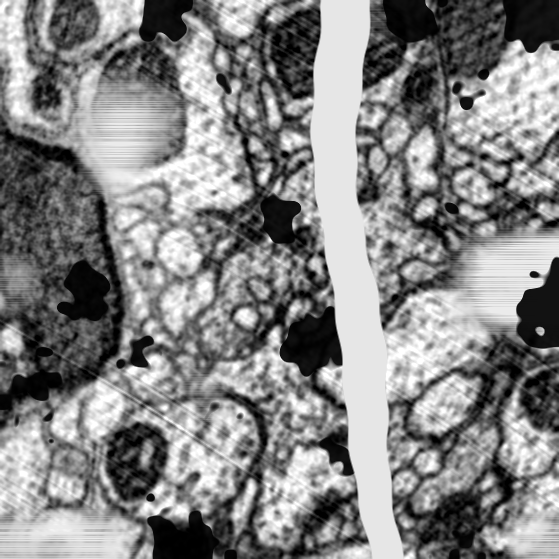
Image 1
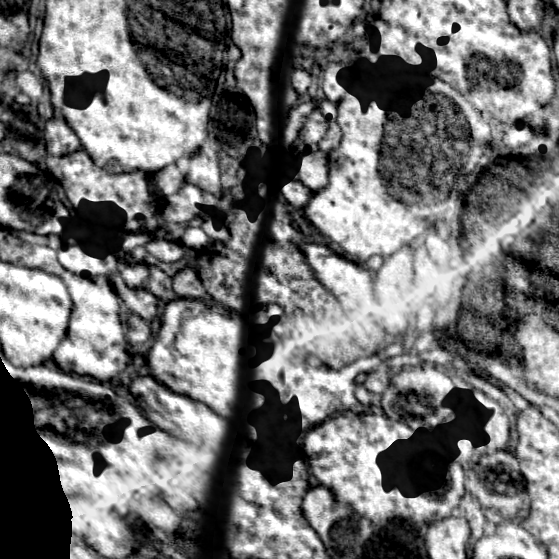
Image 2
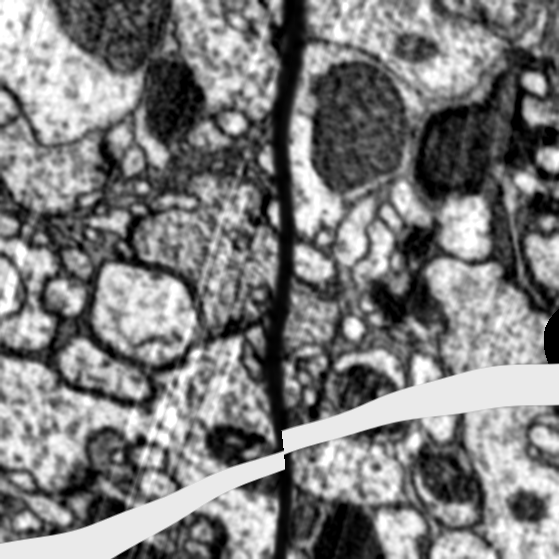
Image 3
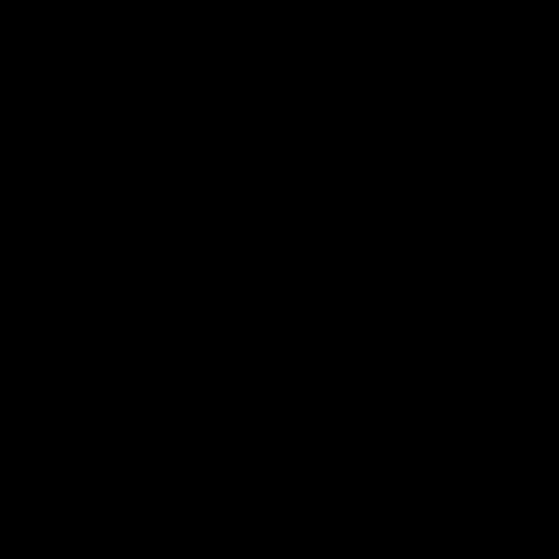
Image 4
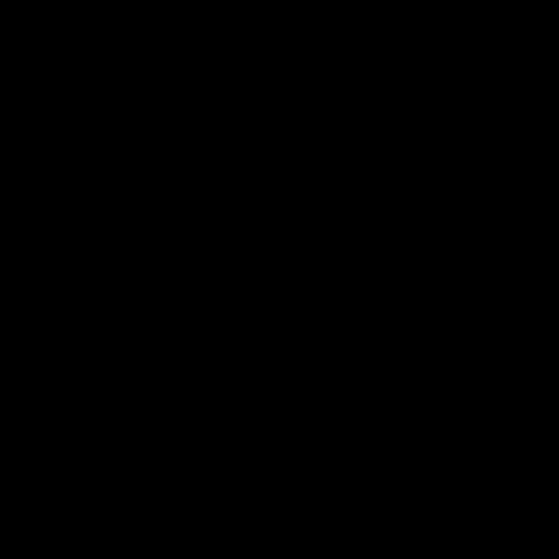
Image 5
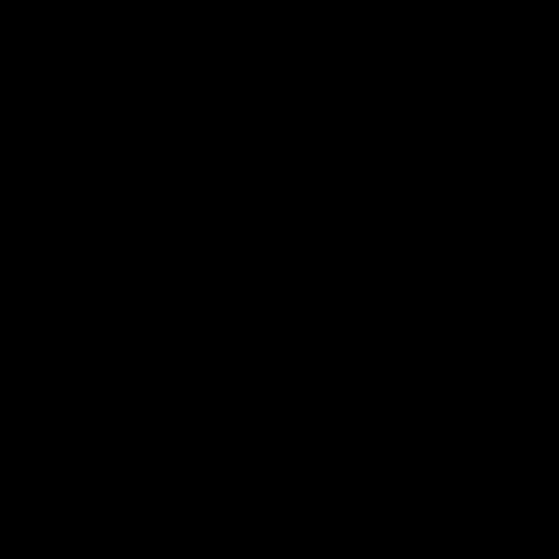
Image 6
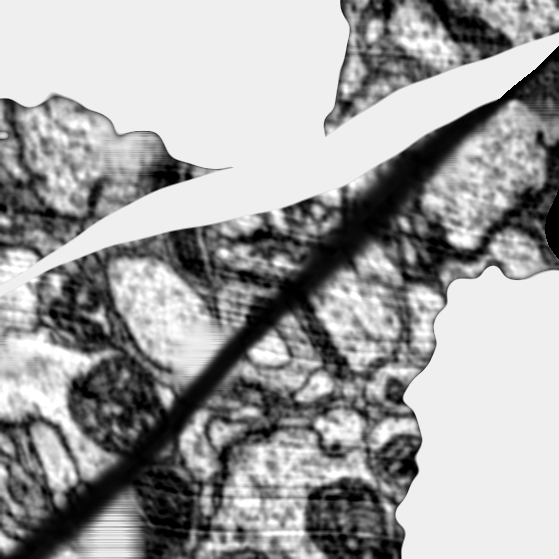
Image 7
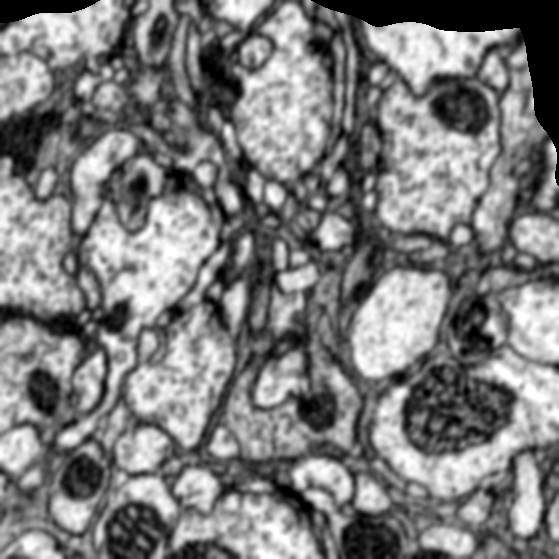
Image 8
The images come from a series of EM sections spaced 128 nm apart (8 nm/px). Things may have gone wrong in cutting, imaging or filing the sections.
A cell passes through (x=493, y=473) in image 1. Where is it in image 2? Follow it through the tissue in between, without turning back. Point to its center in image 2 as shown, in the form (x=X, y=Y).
(x=177, y=499)

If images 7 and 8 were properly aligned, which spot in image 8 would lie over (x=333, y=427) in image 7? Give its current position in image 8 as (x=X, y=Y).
(x=208, y=490)

